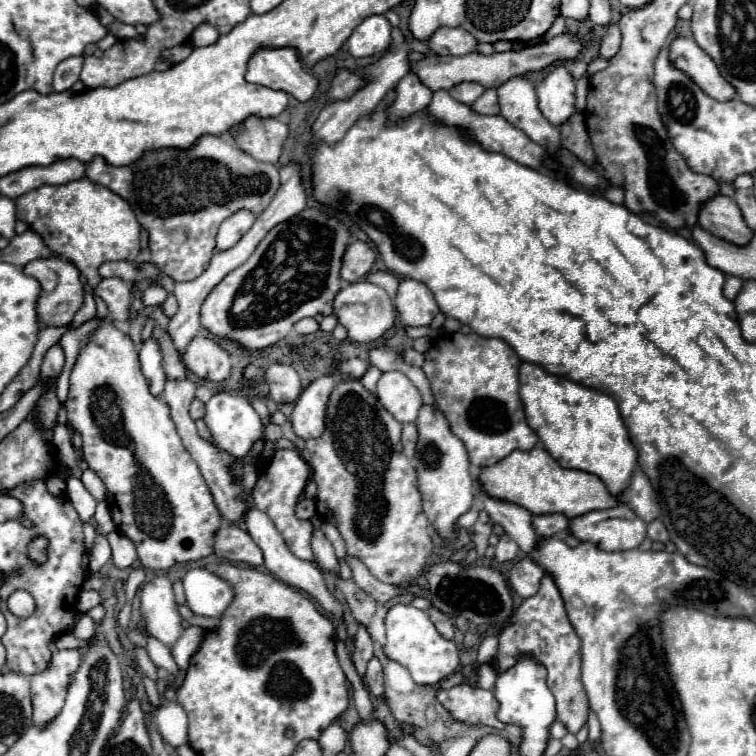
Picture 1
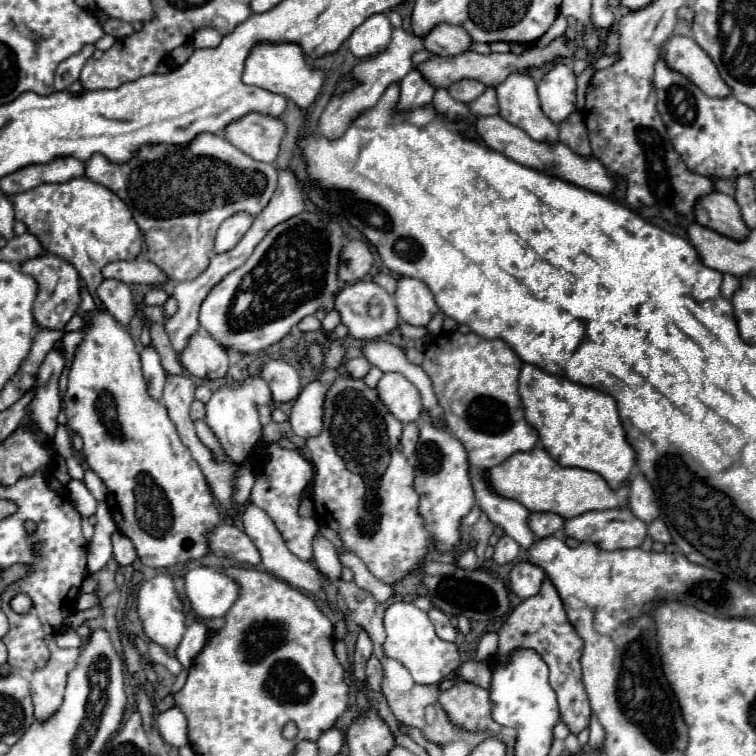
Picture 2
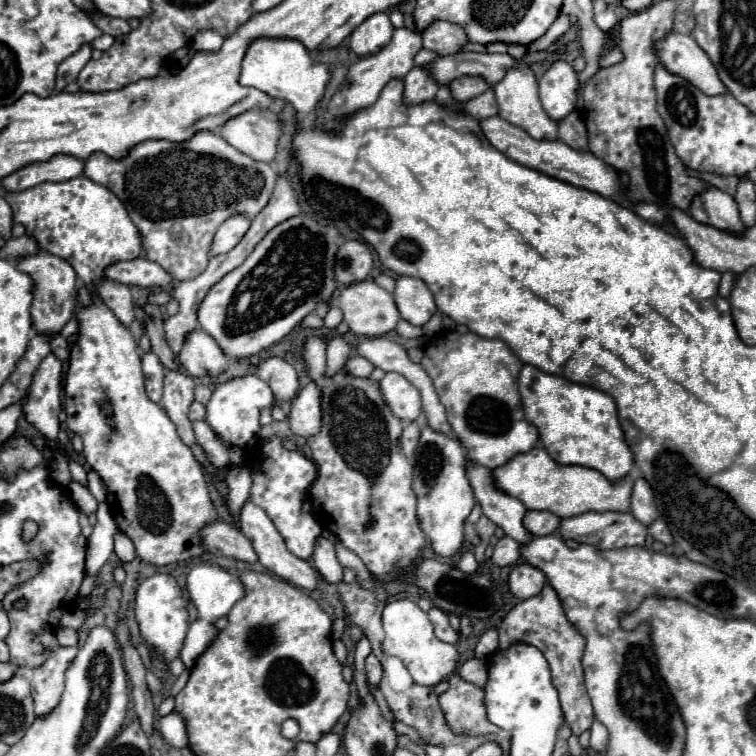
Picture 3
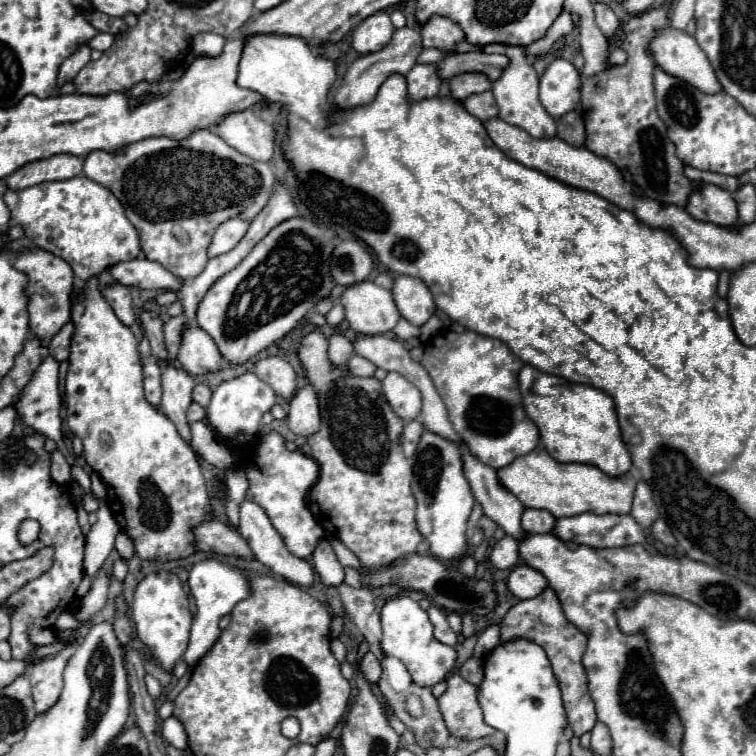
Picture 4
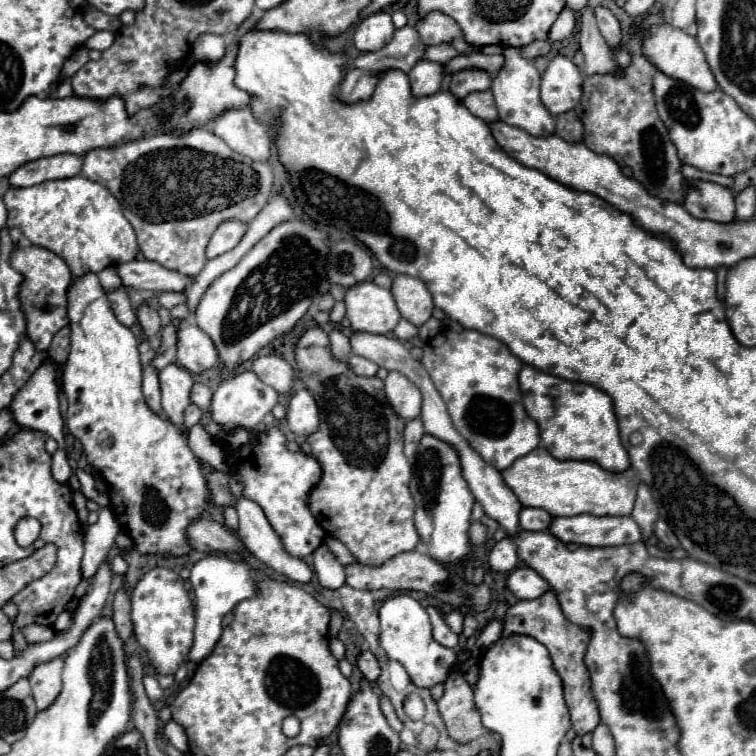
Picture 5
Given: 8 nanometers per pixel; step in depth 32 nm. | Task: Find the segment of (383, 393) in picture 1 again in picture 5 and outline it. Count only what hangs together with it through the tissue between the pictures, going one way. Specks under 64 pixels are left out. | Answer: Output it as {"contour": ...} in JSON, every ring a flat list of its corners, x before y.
{"contour":[[390,372,384,380,384,392,388,404,404,420,414,420,420,416,422,394,420,390,400,372]]}

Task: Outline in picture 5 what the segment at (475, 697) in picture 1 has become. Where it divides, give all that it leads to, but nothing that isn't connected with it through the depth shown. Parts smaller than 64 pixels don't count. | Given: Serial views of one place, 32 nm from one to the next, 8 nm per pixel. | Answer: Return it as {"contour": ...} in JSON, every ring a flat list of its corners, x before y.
{"contour":[[458,672,448,676,448,690,444,690,444,696,438,700,438,710,448,732,456,734,452,736,456,742,470,742,490,734,490,730,482,726,480,710,474,702,474,688]]}

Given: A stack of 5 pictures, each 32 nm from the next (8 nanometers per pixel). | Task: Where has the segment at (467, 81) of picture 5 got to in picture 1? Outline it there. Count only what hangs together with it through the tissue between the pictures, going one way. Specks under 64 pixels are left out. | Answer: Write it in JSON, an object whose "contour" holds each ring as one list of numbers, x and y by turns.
{"contour":[[462,82,462,84,458,84,456,88,450,90,450,96,454,100,470,106,482,96,482,92,484,92,484,86,480,86,480,84,476,84,476,82]]}

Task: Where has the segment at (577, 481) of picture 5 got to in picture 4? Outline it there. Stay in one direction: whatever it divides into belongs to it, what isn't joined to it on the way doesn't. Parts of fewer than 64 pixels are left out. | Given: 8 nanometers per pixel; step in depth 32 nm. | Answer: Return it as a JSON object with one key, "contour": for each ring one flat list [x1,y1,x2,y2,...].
{"contour":[[542,446,534,448,526,456,514,458,496,474,500,484,508,492,512,492,526,508,548,510,556,518,576,516,584,512,628,514,632,506,632,492,636,486,636,478,630,472,620,478,610,478,588,464,560,464]]}

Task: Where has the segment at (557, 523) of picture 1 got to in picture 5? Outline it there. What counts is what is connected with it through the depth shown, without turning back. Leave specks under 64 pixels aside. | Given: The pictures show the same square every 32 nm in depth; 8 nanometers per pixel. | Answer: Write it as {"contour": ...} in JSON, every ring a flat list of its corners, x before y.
{"contour":[[522,508,520,512,520,528,530,532,546,532,552,524,552,516,540,508]]}

